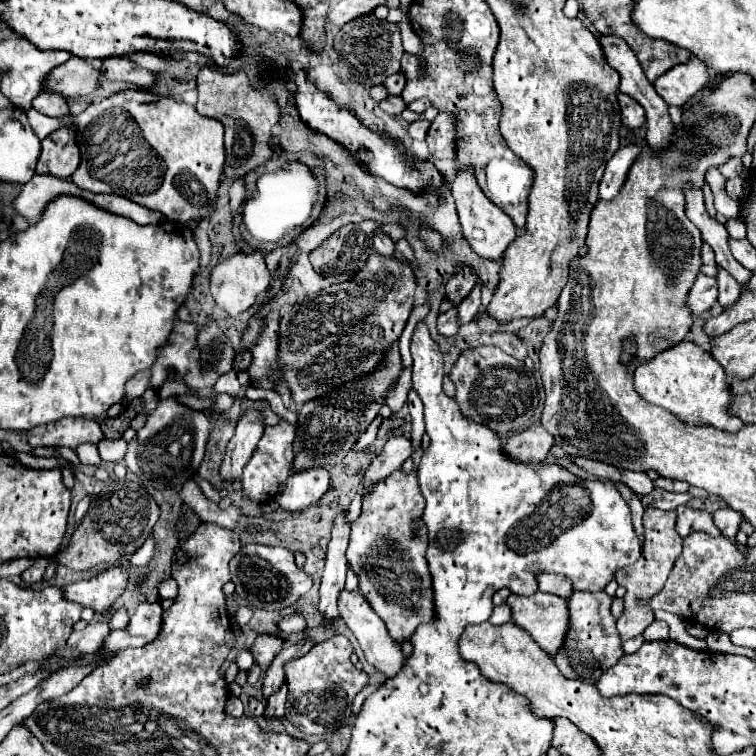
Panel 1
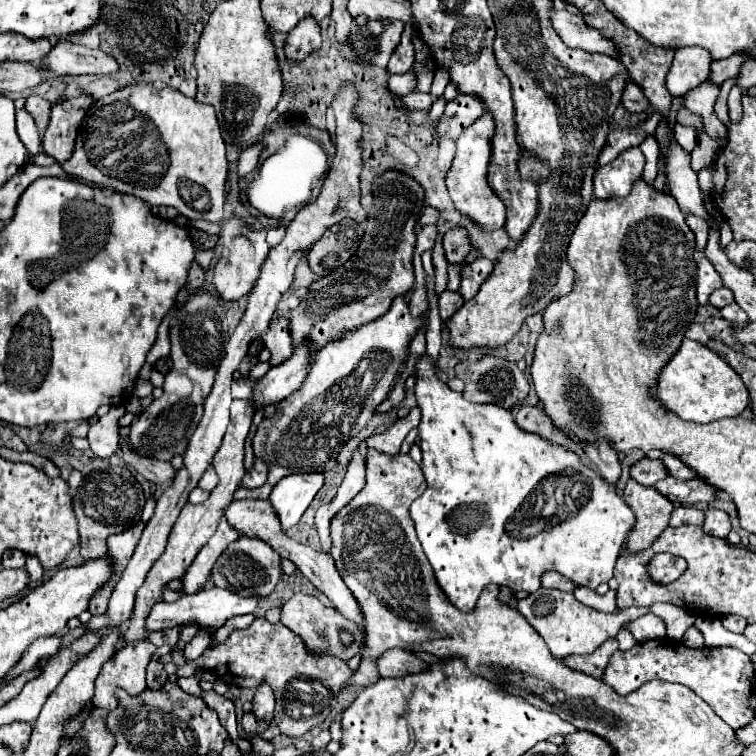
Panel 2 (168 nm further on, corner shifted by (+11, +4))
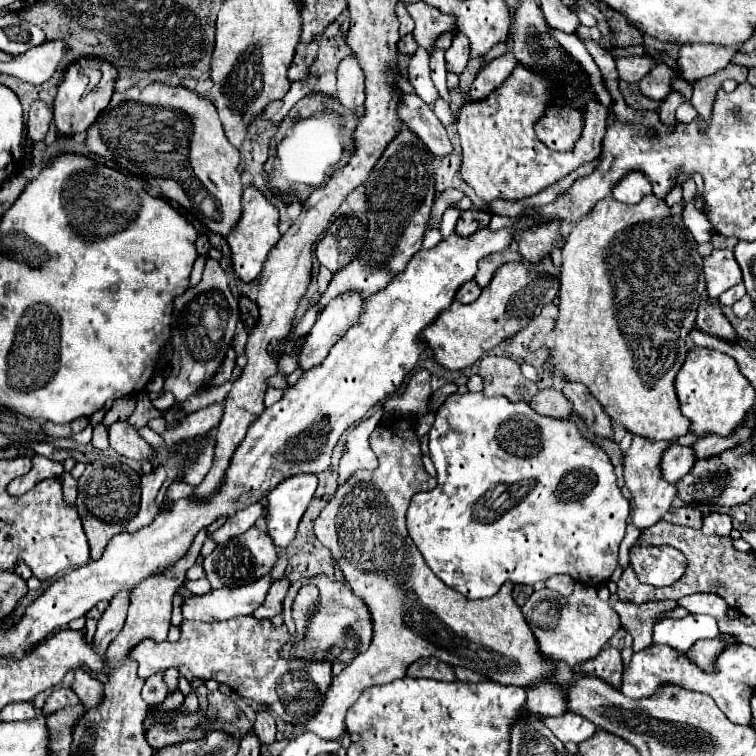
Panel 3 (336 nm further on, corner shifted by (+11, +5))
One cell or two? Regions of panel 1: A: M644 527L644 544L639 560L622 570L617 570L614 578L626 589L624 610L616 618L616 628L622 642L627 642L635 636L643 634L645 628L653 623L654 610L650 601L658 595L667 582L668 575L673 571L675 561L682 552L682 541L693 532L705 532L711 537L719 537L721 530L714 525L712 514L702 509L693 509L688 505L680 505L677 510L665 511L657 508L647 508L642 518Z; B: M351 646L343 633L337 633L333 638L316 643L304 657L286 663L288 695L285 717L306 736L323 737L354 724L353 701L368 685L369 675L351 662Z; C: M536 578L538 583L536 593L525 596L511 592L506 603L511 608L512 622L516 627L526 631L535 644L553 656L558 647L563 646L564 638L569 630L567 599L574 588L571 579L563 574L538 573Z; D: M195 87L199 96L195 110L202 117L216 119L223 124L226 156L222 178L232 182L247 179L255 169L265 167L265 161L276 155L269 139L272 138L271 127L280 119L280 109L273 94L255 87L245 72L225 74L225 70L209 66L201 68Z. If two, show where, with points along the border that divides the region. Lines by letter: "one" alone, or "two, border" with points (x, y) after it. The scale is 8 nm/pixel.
A: two, border (676, 510), (675, 529), (682, 538)
B: one
C: two, border (538, 590), (557, 594), (566, 599)
D: one

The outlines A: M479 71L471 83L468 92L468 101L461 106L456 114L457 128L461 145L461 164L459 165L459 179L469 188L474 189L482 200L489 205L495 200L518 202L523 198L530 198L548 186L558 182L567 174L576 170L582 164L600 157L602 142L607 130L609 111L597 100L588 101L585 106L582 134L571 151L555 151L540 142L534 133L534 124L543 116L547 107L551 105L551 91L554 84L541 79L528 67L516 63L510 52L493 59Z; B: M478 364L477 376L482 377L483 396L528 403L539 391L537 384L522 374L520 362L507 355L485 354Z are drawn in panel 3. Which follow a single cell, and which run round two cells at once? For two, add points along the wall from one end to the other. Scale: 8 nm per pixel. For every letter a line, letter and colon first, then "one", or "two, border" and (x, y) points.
A: two, border (517, 64), (495, 90), (482, 99), (468, 101)
B: one

